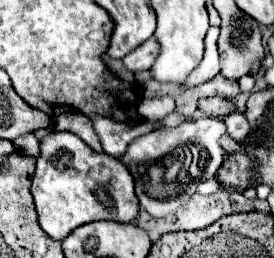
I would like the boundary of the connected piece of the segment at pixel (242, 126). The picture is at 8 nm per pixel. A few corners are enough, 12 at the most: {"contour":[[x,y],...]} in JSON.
{"contour":[[243,114],[225,118],[227,134],[237,142],[245,142],[251,126]]}

